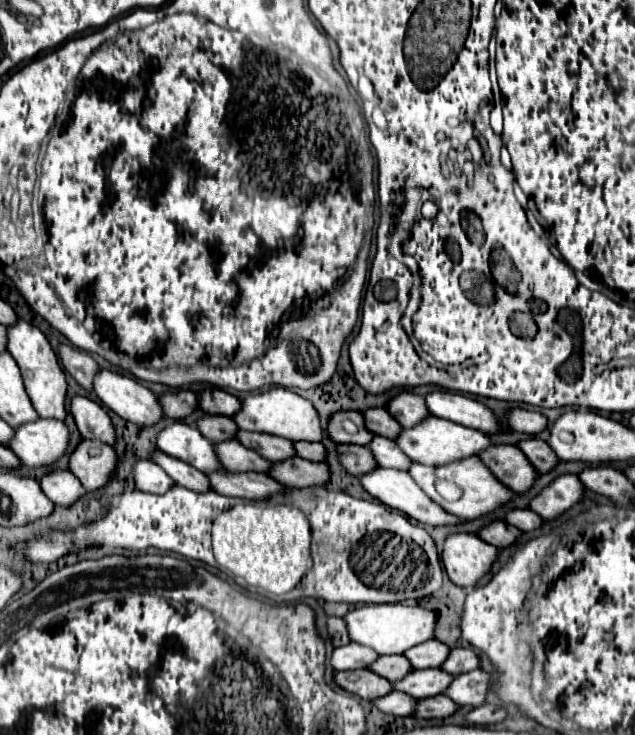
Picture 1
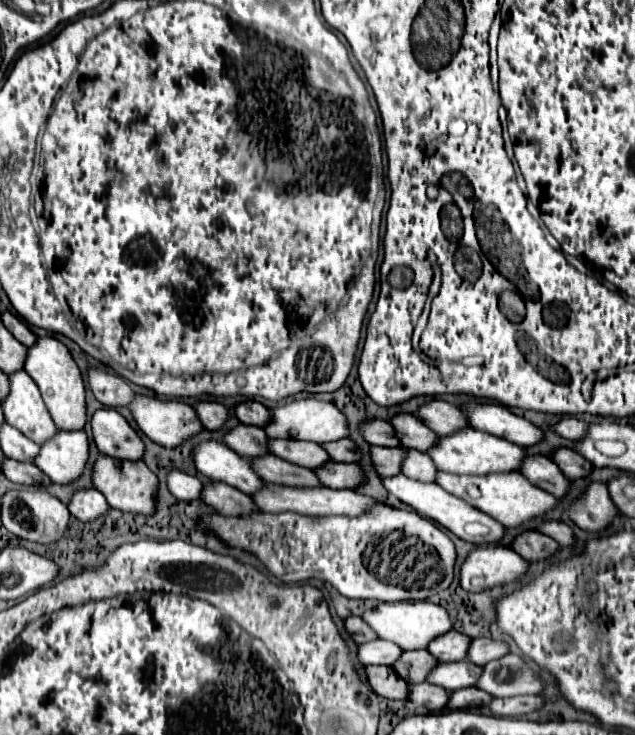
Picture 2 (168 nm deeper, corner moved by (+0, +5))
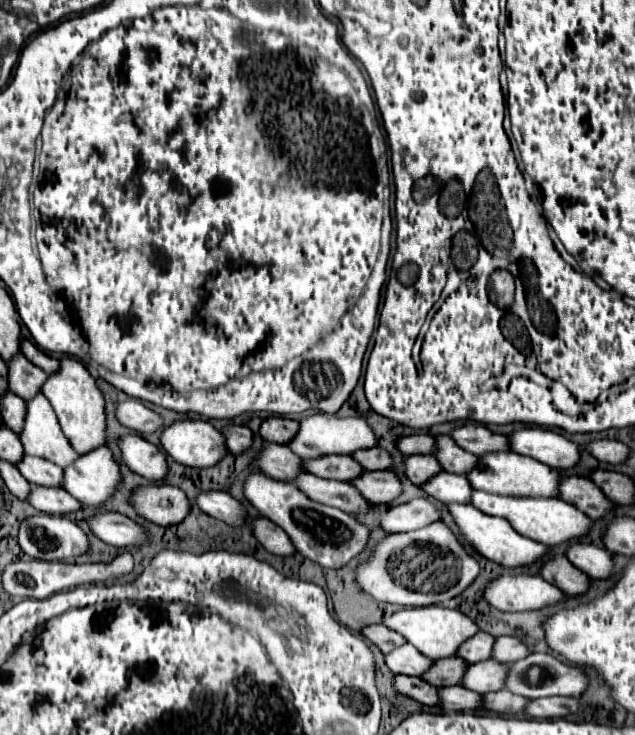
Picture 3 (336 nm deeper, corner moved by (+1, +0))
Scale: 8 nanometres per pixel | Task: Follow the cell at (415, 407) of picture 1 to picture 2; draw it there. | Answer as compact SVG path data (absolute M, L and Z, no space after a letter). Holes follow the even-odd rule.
M432 400L432 402L424 404L416 416L428 428L432 428L438 436L450 436L450 432L470 426L470 424L466 424L466 416L462 416L462 412L458 412L458 408L444 400Z

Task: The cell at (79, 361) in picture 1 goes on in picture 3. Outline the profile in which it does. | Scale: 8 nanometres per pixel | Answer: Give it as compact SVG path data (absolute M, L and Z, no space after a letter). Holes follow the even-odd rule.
M129 399L129 403L127 401L117 403L115 415L117 415L117 419L119 419L121 425L125 425L129 429L135 429L139 433L159 431L163 427L163 419L155 411L147 409L137 399Z

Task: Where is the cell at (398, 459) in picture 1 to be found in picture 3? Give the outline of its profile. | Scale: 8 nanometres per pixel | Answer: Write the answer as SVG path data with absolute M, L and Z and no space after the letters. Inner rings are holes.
M441 471L433 477L429 477L425 483L419 485L429 497L441 501L441 503L469 503L471 485L465 481L463 475Z

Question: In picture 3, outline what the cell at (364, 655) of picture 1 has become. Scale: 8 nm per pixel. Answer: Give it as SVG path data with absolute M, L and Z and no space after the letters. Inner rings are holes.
M409 643L395 647L391 653L385 655L385 665L397 675L421 675L425 667L431 665L431 659L417 653L417 649L413 649Z

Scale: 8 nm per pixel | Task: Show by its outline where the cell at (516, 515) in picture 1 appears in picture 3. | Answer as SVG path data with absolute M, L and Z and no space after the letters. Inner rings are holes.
M569 543L567 559L589 577L609 577L613 569L611 553L591 543Z

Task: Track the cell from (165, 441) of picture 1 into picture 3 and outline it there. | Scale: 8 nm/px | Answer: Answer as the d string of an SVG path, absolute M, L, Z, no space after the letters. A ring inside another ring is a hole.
M251 473L243 483L243 495L263 517L269 517L285 533L289 533L289 539L303 557L319 563L321 567L341 569L367 545L367 529L361 529L361 525L351 521L351 517L341 509L325 507L317 501L311 501L309 497L303 497L303 493L293 483L277 481L265 477L263 473Z

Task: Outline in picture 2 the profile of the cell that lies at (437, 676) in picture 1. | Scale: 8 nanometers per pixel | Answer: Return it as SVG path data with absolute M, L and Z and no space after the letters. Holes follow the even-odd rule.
M462 660L462 662L438 664L438 666L430 672L428 682L438 684L438 686L454 692L454 690L460 690L460 688L476 686L480 674L482 674L482 666L470 664L470 662Z

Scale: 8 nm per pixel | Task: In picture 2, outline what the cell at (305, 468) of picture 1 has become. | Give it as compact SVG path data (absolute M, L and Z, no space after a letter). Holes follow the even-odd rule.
M328 462L326 466L314 470L320 478L322 484L328 488L348 488L356 490L364 484L364 470L358 464L338 464L338 462Z

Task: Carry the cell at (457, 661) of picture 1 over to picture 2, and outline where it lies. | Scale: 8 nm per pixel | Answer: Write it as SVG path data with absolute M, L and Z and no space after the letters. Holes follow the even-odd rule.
M476 638L468 650L468 660L478 664L478 666L484 666L488 664L490 660L496 660L496 658L502 658L510 652L510 646L508 642L502 642L502 640L490 640L490 638Z

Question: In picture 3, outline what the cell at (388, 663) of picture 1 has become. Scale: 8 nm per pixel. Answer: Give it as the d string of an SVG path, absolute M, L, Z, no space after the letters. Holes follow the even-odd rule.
M445 657L433 661L433 665L421 675L423 681L427 681L433 687L449 687L449 685L459 685L461 673L465 673L465 665L459 657Z

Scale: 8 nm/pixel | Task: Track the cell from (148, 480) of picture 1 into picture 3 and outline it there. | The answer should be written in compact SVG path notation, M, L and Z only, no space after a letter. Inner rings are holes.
M201 491L195 497L195 505L203 513L207 513L207 515L211 515L215 519L221 519L221 521L225 521L229 525L241 525L243 523L241 519L243 519L245 511L229 493L223 493L223 491Z

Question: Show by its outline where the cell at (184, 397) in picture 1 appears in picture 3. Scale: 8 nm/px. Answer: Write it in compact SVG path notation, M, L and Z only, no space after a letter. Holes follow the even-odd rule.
M227 425L221 429L221 435L225 437L225 445L227 449L231 449L231 453L241 453L243 449L247 449L253 441L253 433L251 429L243 427L243 425Z

